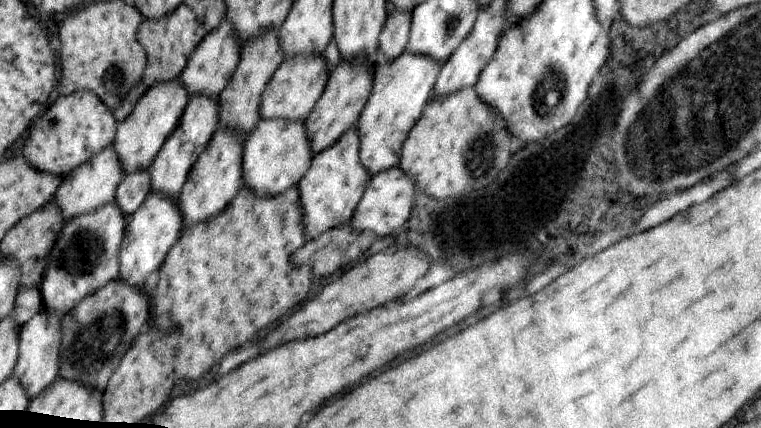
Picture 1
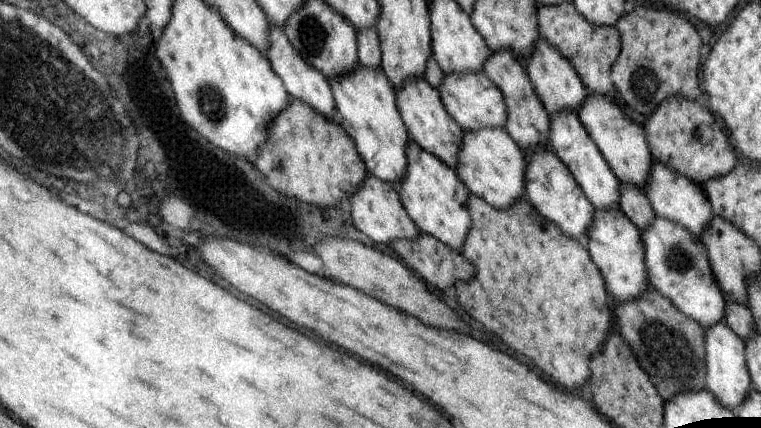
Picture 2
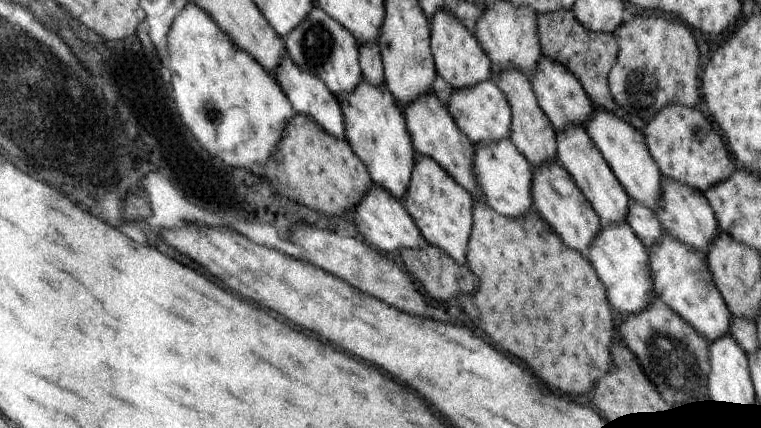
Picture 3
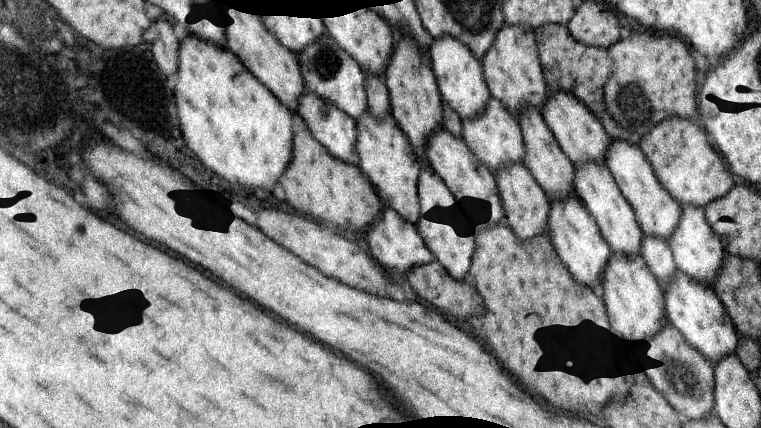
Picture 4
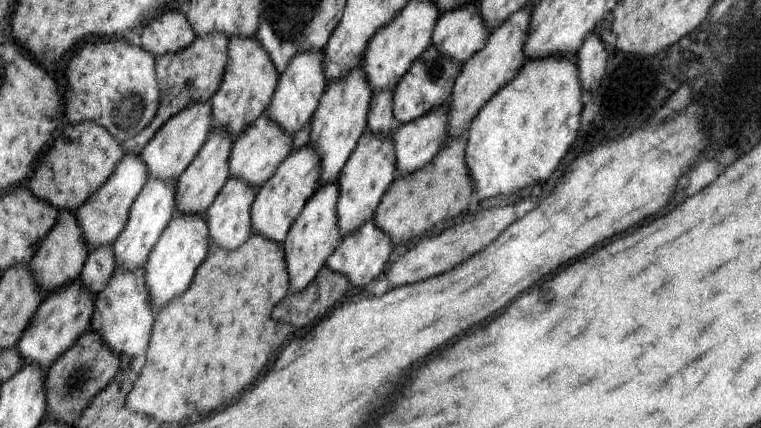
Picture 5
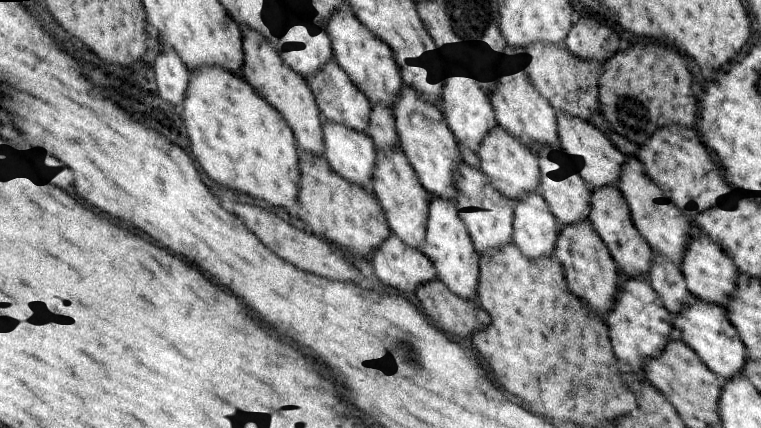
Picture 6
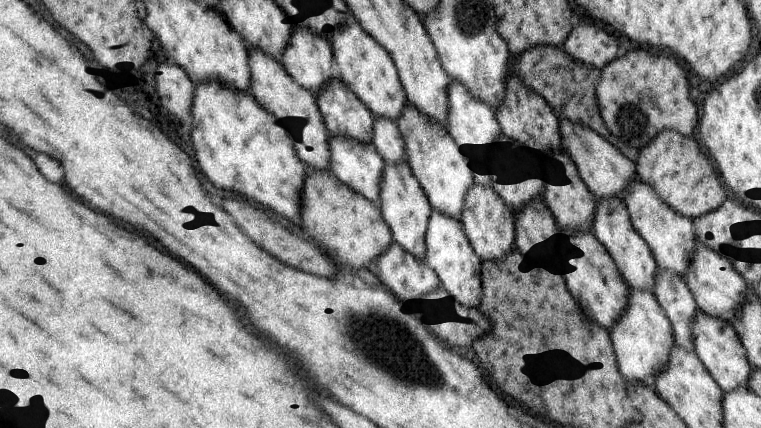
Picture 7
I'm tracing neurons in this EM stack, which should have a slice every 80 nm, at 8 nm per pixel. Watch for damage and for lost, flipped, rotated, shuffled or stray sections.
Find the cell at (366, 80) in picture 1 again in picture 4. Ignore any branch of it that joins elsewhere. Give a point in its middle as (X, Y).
(473, 184)

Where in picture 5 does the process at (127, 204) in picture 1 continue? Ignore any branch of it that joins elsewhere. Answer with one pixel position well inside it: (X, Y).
(99, 262)

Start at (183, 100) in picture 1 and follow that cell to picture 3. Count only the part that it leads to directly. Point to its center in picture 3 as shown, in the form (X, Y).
(625, 147)

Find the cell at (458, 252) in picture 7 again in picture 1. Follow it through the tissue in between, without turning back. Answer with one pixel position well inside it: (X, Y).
(328, 192)

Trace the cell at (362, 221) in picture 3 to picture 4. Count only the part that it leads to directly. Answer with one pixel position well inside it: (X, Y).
(395, 242)

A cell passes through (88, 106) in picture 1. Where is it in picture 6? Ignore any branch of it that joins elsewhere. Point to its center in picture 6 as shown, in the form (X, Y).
(688, 175)

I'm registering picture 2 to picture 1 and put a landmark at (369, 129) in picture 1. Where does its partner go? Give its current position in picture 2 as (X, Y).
(391, 129)

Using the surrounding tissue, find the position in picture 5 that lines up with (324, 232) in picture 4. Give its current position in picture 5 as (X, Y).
(436, 232)

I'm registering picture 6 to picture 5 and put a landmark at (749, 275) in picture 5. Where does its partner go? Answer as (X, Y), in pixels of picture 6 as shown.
(11, 275)

